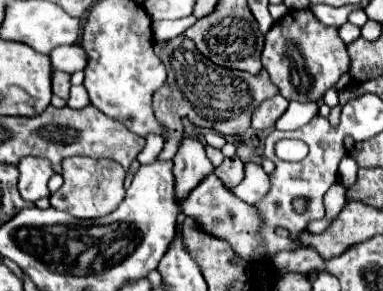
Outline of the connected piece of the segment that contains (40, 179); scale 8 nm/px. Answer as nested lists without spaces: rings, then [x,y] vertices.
[[[26,157],[20,161],[18,171],[20,171],[18,189],[26,201],[34,203],[42,197],[50,197],[48,179],[54,175],[54,171],[50,169],[50,163],[46,159]]]

